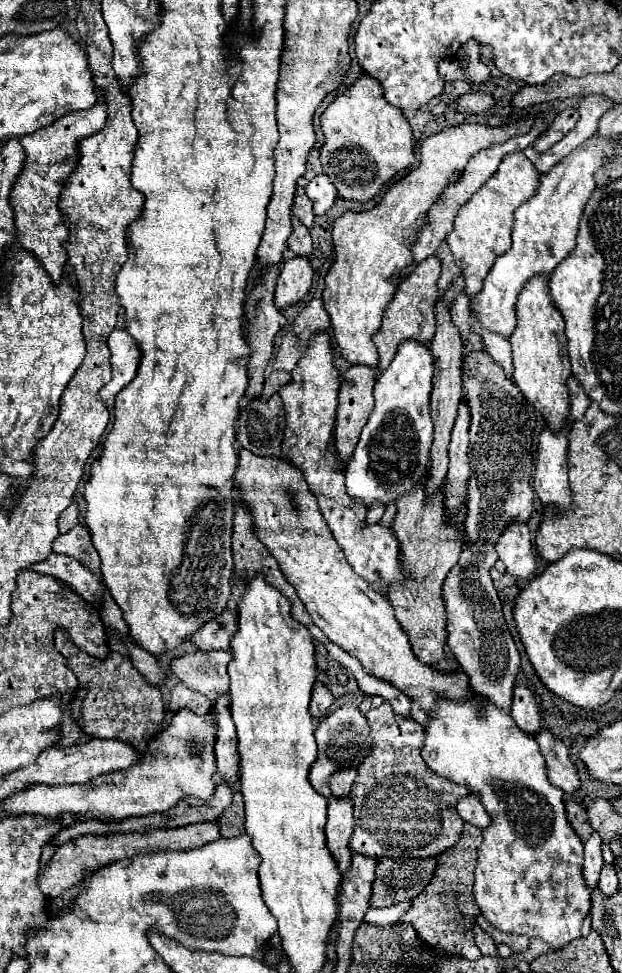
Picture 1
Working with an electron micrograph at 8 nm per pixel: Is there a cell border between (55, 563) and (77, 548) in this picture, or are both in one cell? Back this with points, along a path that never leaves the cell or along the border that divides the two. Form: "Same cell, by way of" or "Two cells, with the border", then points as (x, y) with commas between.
Two cells, with the border (53, 551), (78, 560), (82, 566), (91, 570), (98, 577), (103, 587)

